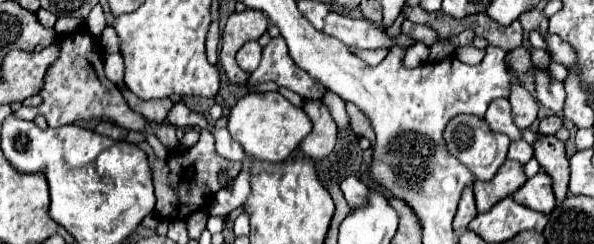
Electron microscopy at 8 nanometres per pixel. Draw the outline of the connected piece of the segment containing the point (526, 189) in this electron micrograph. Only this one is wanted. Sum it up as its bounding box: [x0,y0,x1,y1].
[513,172,555,214]

